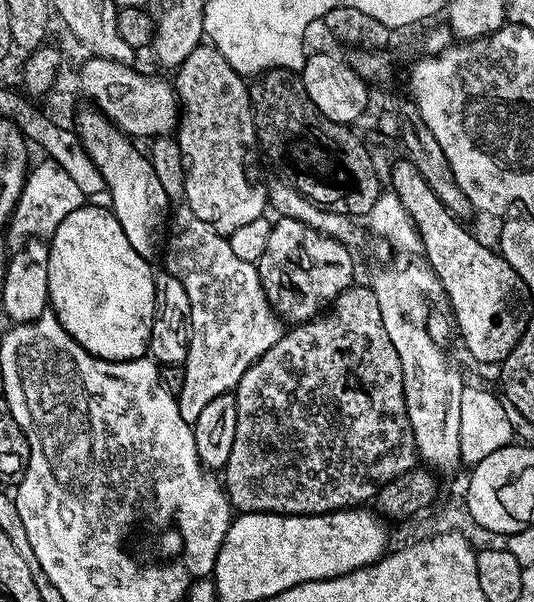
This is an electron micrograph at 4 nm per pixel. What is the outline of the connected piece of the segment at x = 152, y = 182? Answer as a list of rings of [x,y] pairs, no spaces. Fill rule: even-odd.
[[[81,111],[76,116],[74,131],[79,136],[86,154],[90,154],[94,166],[98,166],[102,174],[106,196],[112,199],[110,211],[118,218],[130,246],[134,246],[134,250],[138,250],[144,260],[159,261],[164,254],[166,225],[170,220],[170,201],[166,190],[162,190],[162,185],[158,183],[158,174],[154,174],[151,159],[145,153],[143,156],[132,145],[135,143],[103,112],[91,111]]]

